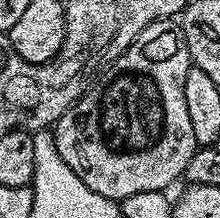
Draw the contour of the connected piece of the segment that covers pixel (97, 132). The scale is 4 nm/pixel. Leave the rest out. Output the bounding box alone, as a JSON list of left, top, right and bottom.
[54,18,198,201]

